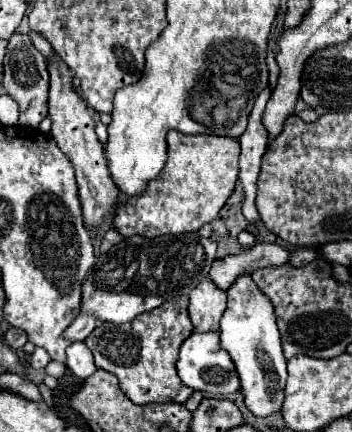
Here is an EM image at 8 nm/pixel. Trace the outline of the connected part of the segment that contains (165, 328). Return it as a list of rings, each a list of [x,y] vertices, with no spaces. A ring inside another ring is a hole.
[[[179,296],[161,304],[157,310],[137,316],[133,322],[113,326],[113,322],[97,322],[95,330],[85,338],[85,344],[95,356],[95,366],[117,376],[121,390],[133,404],[177,402],[183,404],[193,390],[177,376],[177,354],[181,342],[193,332],[189,322],[189,298]]]

